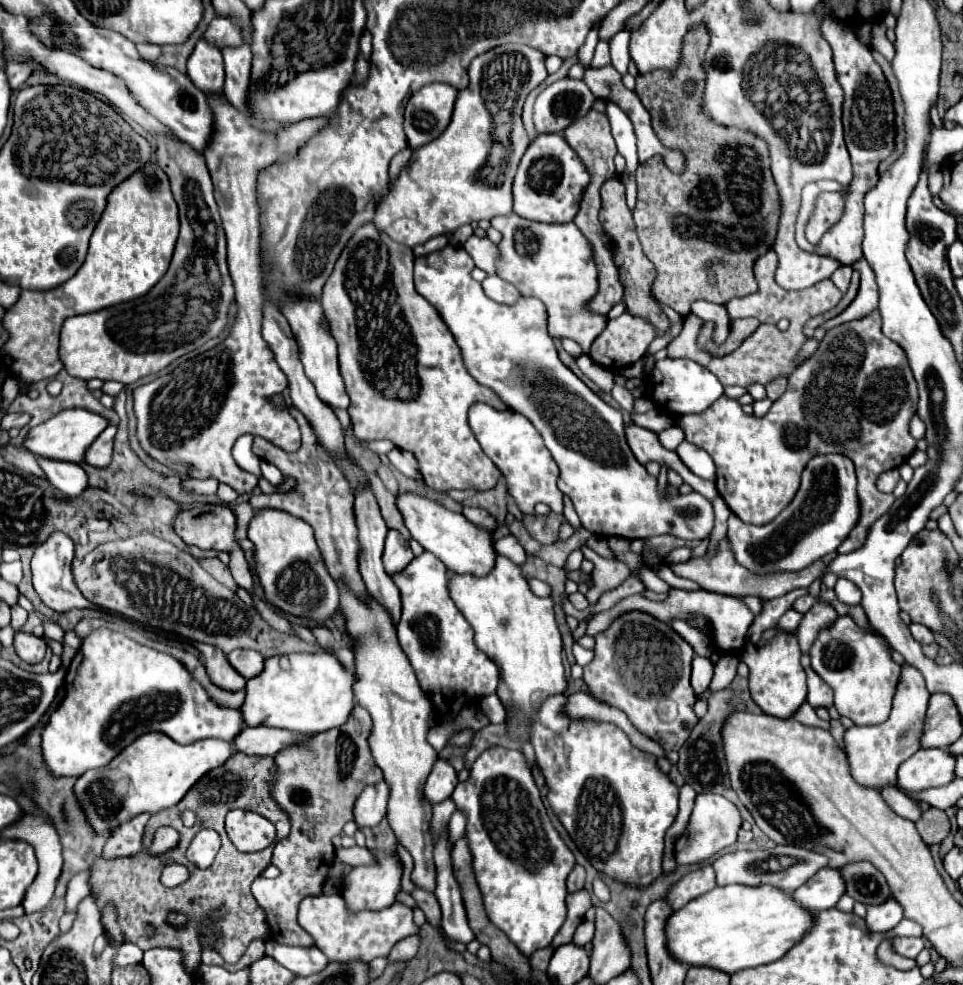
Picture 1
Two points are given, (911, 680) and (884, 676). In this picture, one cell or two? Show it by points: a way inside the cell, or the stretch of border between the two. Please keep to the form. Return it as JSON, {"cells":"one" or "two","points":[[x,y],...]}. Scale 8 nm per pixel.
{"cells":"two","points":[[855,725],[869,726],[881,724],[889,718],[892,709],[893,699],[896,695],[896,690],[900,678],[902,677],[902,665]]}

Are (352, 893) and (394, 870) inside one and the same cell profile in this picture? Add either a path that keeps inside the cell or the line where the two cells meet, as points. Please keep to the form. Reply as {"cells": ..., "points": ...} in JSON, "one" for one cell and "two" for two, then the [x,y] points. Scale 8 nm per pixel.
{"cells":"one","points":[[390,874]]}

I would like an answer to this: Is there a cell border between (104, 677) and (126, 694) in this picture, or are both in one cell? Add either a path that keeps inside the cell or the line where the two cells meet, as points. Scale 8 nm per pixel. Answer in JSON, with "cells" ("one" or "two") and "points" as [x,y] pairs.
{"cells":"one","points":[[114,687]]}

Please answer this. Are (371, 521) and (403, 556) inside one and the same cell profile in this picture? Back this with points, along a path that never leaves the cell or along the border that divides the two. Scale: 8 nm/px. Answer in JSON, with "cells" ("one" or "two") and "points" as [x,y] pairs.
{"cells":"two","points":[[389,530],[385,541],[385,548],[382,560],[386,574],[389,574],[391,577]]}

